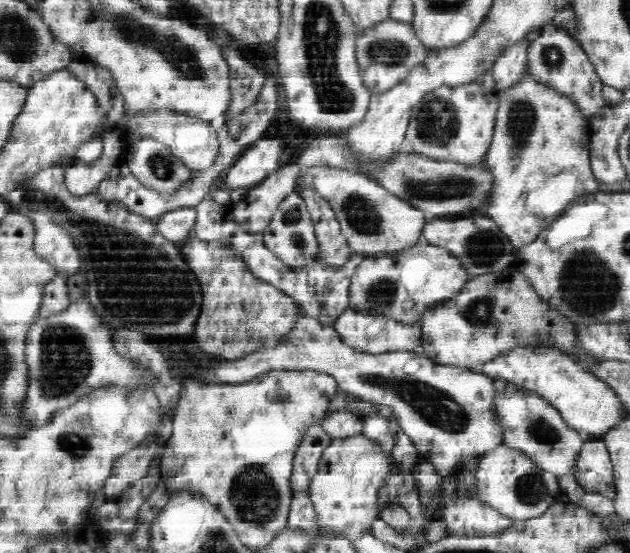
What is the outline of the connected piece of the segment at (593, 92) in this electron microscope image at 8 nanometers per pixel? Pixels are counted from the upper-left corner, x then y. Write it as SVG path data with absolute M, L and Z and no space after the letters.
M548 23L541 28L540 35L529 45L526 70L530 71L540 83L571 96L588 121L591 121L604 108L611 107L611 104L607 103L602 96L603 83L597 76L595 65L581 48L580 42L576 42L564 27Z

